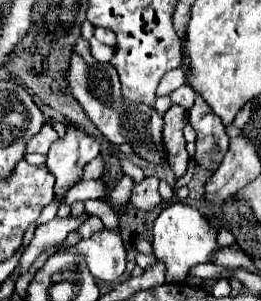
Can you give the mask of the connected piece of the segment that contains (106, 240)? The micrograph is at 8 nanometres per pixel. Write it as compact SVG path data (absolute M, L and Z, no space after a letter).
M101 230L91 240L81 240L77 246L61 248L60 252L81 252L91 274L103 282L117 282L125 272L125 246L115 230Z

